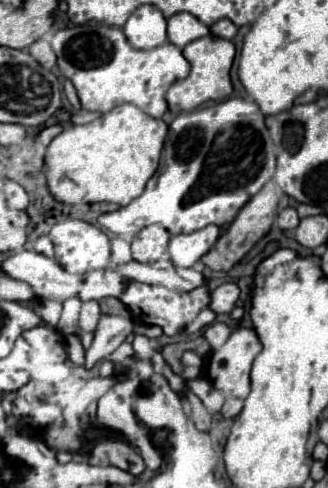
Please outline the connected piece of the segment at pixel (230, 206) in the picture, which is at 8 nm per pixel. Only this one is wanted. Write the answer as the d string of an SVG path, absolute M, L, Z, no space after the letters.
M227 98L209 108L179 114L169 126L159 168L151 178L151 182L147 184L145 192L131 204L115 212L101 214L99 224L113 234L133 234L151 224L163 226L171 234L195 232L199 228L205 228L207 224L225 226L235 218L241 206L253 194L257 194L267 180L271 180L273 174L275 174L273 142L269 138L265 116L259 112L259 106L255 106L255 102L245 98Z

